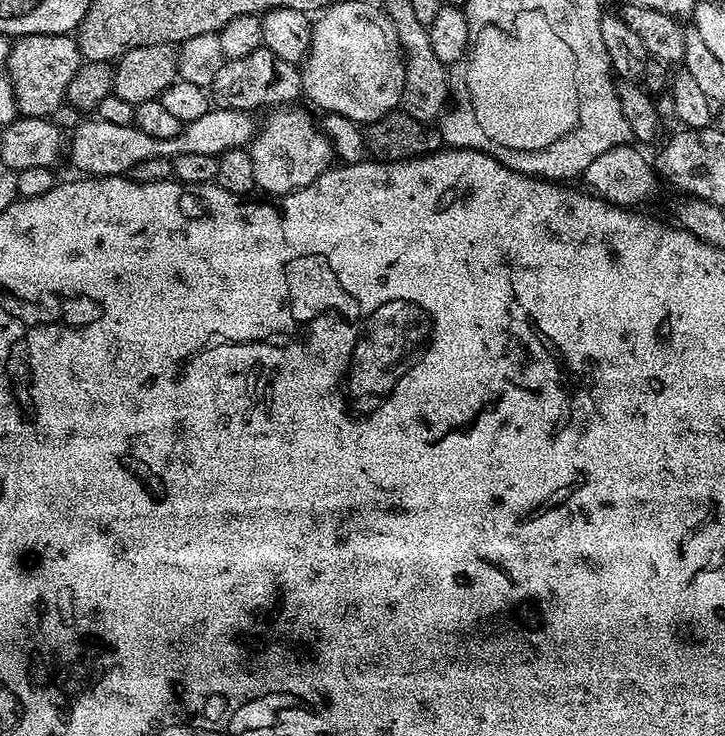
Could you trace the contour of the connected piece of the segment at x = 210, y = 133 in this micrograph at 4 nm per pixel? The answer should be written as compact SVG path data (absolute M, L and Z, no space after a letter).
M213 107L206 114L202 114L202 118L194 118L194 122L183 125L180 135L174 138L150 138L132 124L114 126L114 122L88 118L70 132L72 164L80 171L77 173L103 178L131 173L132 168L138 162L146 162L146 158L171 158L178 154L210 154L219 157L220 153L226 150L251 145L258 131L258 124L252 119L254 116L251 112Z

